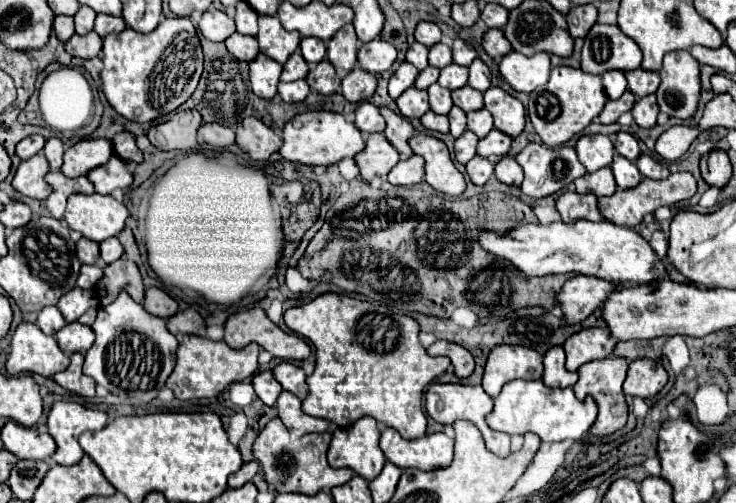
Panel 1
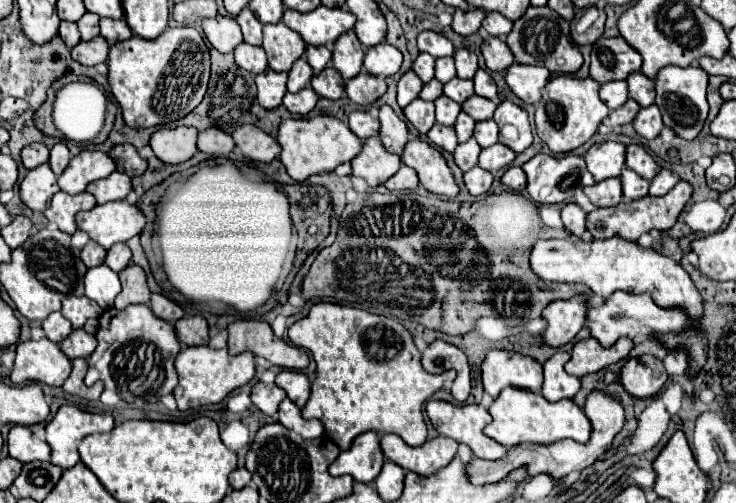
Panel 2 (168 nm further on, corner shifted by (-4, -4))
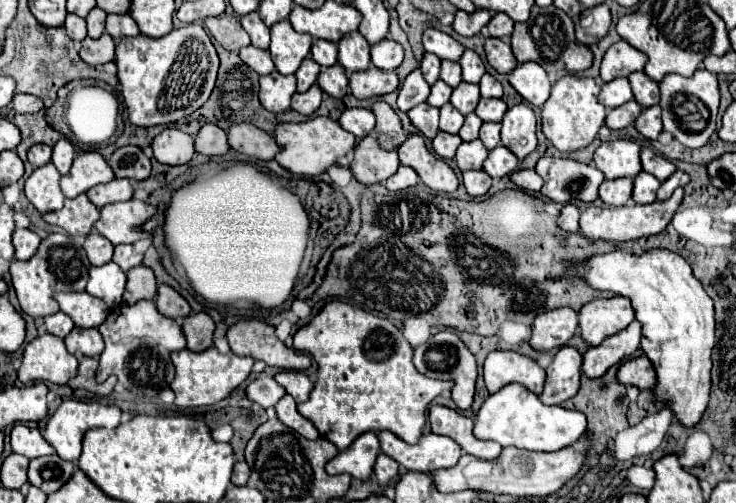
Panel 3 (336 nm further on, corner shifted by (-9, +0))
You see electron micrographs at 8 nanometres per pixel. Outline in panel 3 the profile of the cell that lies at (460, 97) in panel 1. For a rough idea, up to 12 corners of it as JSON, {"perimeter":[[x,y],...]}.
{"perimeter":[[481,98],[475,114],[483,122],[501,122],[507,104]]}

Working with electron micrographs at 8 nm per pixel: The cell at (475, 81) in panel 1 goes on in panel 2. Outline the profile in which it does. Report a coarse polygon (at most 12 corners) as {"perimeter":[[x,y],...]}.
{"perimeter":[[486,70],[476,72],[474,92],[496,98],[496,84]]}

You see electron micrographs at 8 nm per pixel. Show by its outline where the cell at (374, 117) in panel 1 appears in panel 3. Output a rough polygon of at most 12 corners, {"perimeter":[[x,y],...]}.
{"perimeter":[[349,108],[339,124],[359,140],[373,134],[375,114]]}

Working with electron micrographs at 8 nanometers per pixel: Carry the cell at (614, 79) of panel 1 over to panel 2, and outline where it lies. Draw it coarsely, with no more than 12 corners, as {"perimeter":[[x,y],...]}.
{"perimeter":[[624,80],[604,84],[600,100],[610,110],[628,100]]}

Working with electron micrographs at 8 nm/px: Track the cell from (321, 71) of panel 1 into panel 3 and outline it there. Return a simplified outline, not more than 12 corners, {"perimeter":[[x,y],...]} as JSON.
{"perimeter":[[341,64],[321,68],[317,84],[333,98],[343,98],[349,80]]}

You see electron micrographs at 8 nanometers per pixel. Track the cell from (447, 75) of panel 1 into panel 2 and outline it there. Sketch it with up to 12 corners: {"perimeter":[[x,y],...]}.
{"perimeter":[[452,78],[444,96],[462,106],[474,94],[472,80]]}

